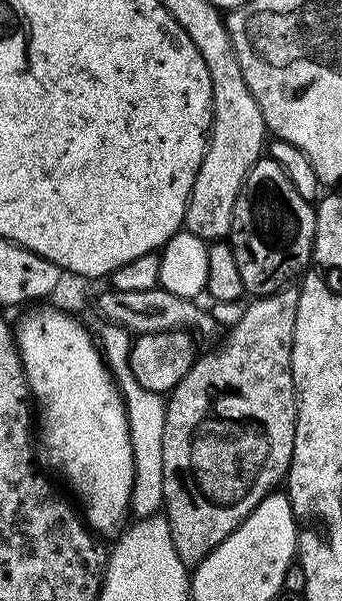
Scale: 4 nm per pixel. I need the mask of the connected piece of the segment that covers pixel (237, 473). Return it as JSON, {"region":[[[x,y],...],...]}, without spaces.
{"region":[[[287,284],[274,294],[258,296],[254,302],[238,318],[238,323],[231,328],[223,340],[222,346],[215,348],[211,354],[195,357],[192,368],[176,384],[176,388],[171,390],[166,403],[166,419],[164,420],[164,436],[162,437],[162,475],[164,484],[162,485],[162,504],[168,524],[170,525],[170,535],[172,544],[176,544],[176,552],[180,560],[188,568],[199,566],[227,536],[235,530],[238,525],[247,518],[248,515],[272,493],[275,493],[283,485],[288,468],[292,464],[292,444],[296,436],[296,420],[298,419],[298,399],[294,396],[294,381],[292,380],[292,344],[294,343],[294,333],[296,332],[296,304],[298,303],[298,290],[293,285]]]}

